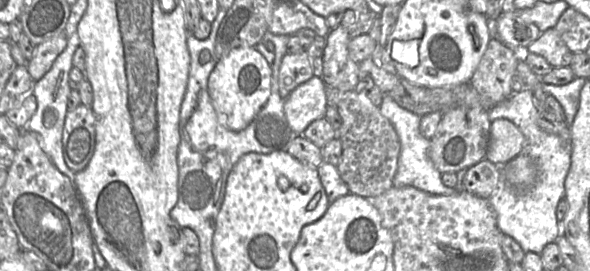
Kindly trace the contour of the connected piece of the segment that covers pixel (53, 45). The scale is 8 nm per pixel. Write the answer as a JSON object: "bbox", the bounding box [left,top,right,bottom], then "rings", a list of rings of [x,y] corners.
{"bbox":[27,32,66,82],"rings":[[[60,32],[35,46],[34,55],[27,64],[34,82],[48,72],[54,60],[65,49],[66,44],[66,35],[64,32]]]}

